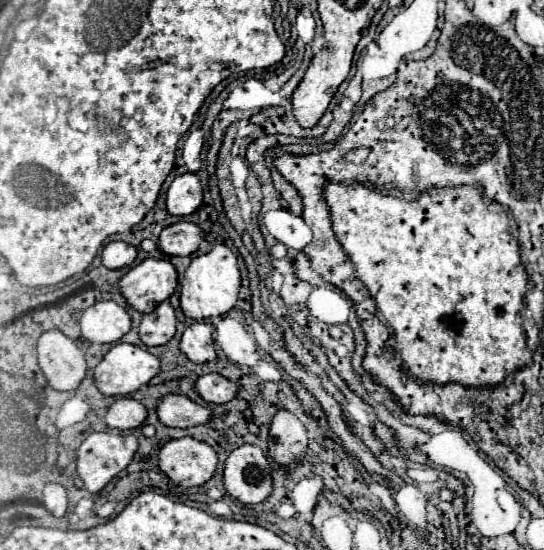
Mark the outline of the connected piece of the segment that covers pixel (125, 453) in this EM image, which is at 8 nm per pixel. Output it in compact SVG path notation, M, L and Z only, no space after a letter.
M93 432L77 450L77 474L91 494L101 492L119 472L123 472L137 452L135 434L113 434L113 432Z

